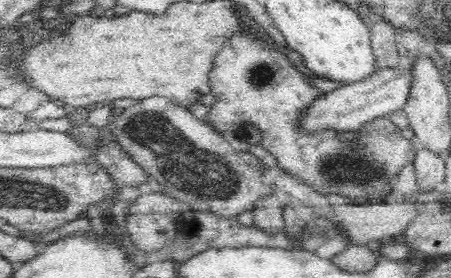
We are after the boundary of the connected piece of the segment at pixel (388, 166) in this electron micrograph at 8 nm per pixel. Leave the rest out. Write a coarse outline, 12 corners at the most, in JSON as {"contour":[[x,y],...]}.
{"contour":[[255,30],[209,73],[216,131],[260,144],[324,197],[385,201],[414,163],[389,117],[353,143],[302,131],[316,97]]}

